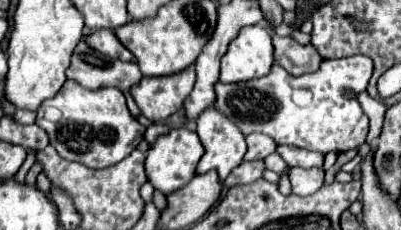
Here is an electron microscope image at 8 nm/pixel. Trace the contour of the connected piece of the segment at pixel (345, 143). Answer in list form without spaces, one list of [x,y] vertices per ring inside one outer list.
[[[364,55],[346,59],[330,59],[320,65],[316,73],[294,77],[280,65],[272,65],[266,77],[224,85],[216,83],[214,109],[224,113],[244,133],[264,133],[278,141],[278,145],[294,145],[320,153],[356,149],[366,141],[368,117],[356,99],[346,99],[344,89],[356,93],[364,91],[372,77],[372,61]]]

